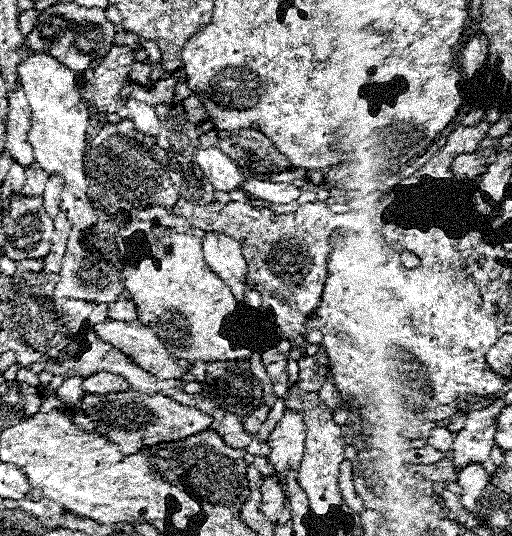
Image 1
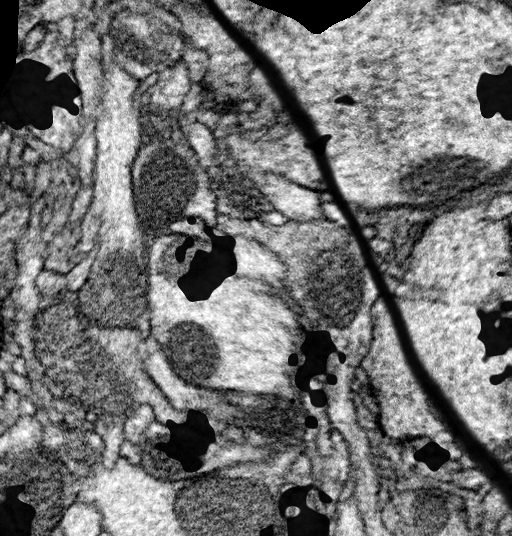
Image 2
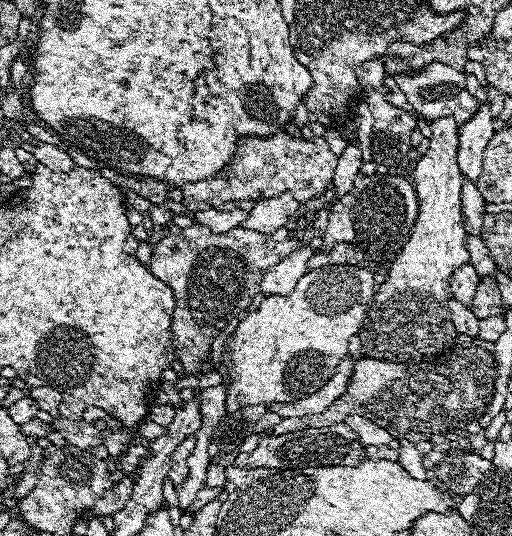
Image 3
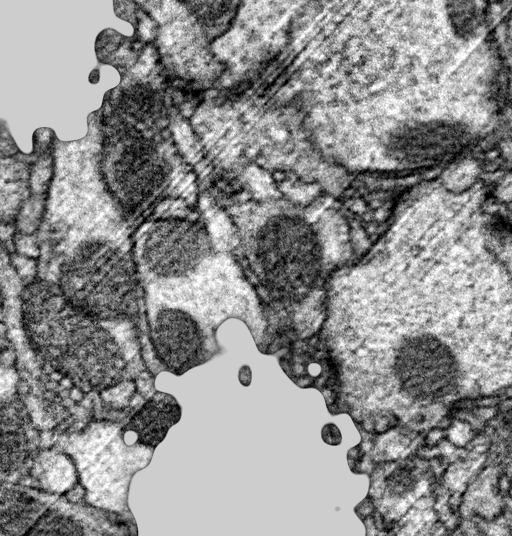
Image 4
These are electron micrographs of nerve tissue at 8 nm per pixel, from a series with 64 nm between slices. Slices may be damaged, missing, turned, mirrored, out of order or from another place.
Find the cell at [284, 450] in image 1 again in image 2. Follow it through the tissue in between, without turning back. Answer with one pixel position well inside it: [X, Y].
[336, 467]

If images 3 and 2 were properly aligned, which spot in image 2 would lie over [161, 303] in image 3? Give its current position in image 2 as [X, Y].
[381, 314]

